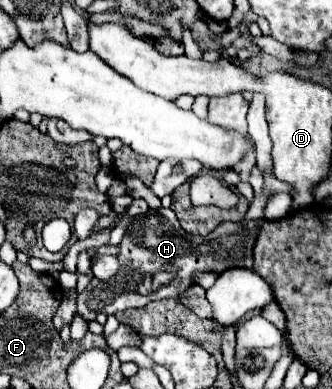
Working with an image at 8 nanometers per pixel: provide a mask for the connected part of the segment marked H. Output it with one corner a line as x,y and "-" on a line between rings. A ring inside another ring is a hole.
150,209
144,215
132,217
126,235
118,247
118,273
108,281
92,279
84,293
78,295
76,311
86,319
94,321
98,313
116,313
130,307
144,307
152,301
178,297
192,285
194,273
214,271
224,273
232,267
252,269
252,247
258,235
258,221
218,225
214,233
206,237
194,237
186,233
172,209

